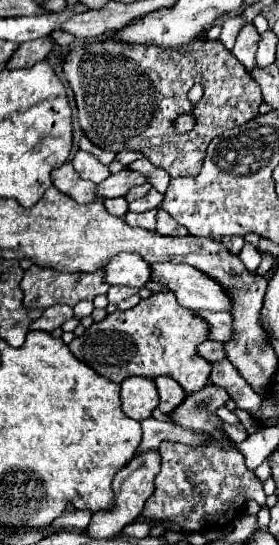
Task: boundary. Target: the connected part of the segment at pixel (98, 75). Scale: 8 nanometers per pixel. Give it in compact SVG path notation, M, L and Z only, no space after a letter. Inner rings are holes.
M104 36L98 40L84 40L76 48L72 48L66 54L62 68L66 80L74 90L82 132L102 150L140 152L154 166L166 170L170 178L196 176L196 172L200 172L200 164L204 162L208 142L220 136L220 132L242 126L248 120L256 118L262 104L260 86L248 76L236 56L232 56L232 52L226 50L220 40L212 42L206 38L196 38L192 40L192 44L188 44L188 52L168 52L168 48L160 48L154 44L128 44L112 36ZM196 82L204 86L204 98L192 104L186 94ZM182 114L194 116L194 128L184 134L176 132L174 128L174 122Z

